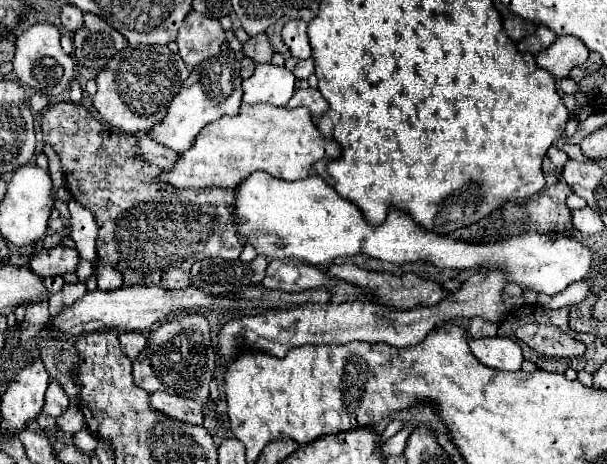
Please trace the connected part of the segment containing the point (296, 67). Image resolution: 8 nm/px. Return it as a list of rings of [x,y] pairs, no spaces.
[[[287,58],[285,66],[295,74],[297,80],[307,80],[307,76],[315,70],[313,68],[313,60],[297,60],[297,58]]]

